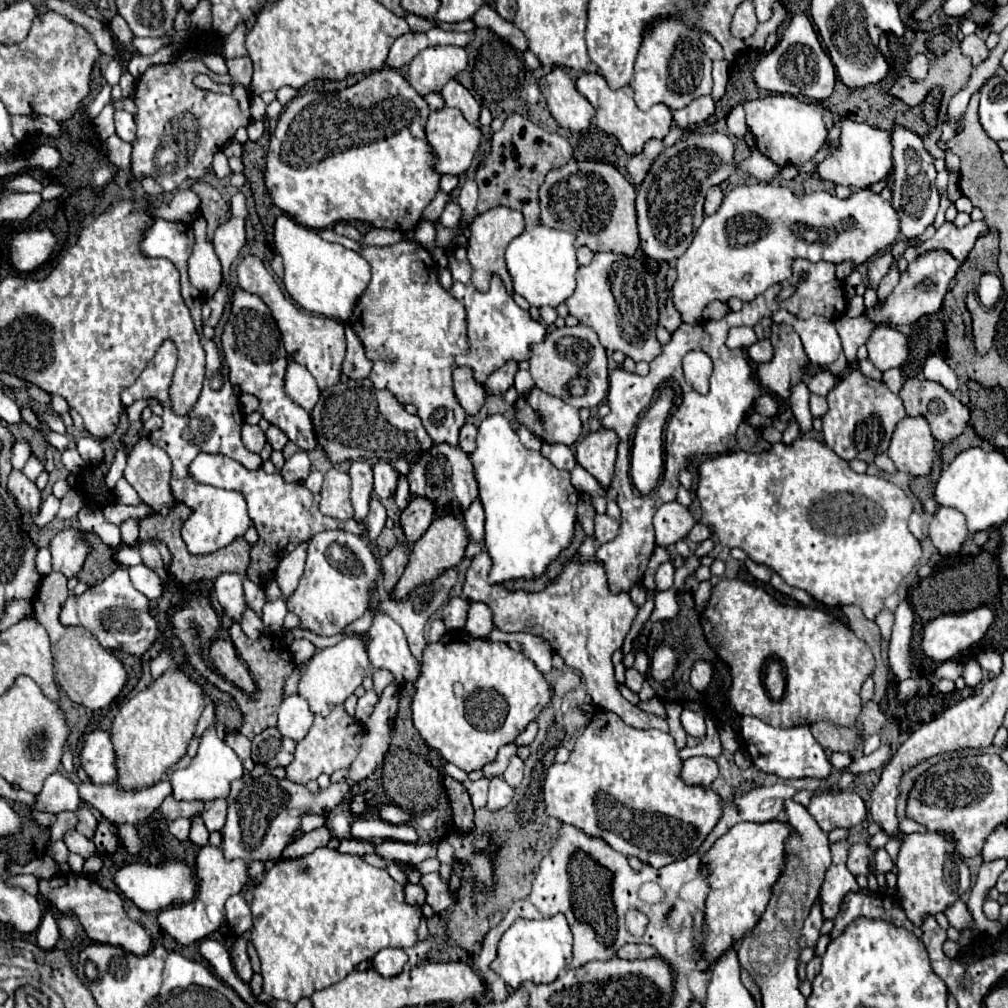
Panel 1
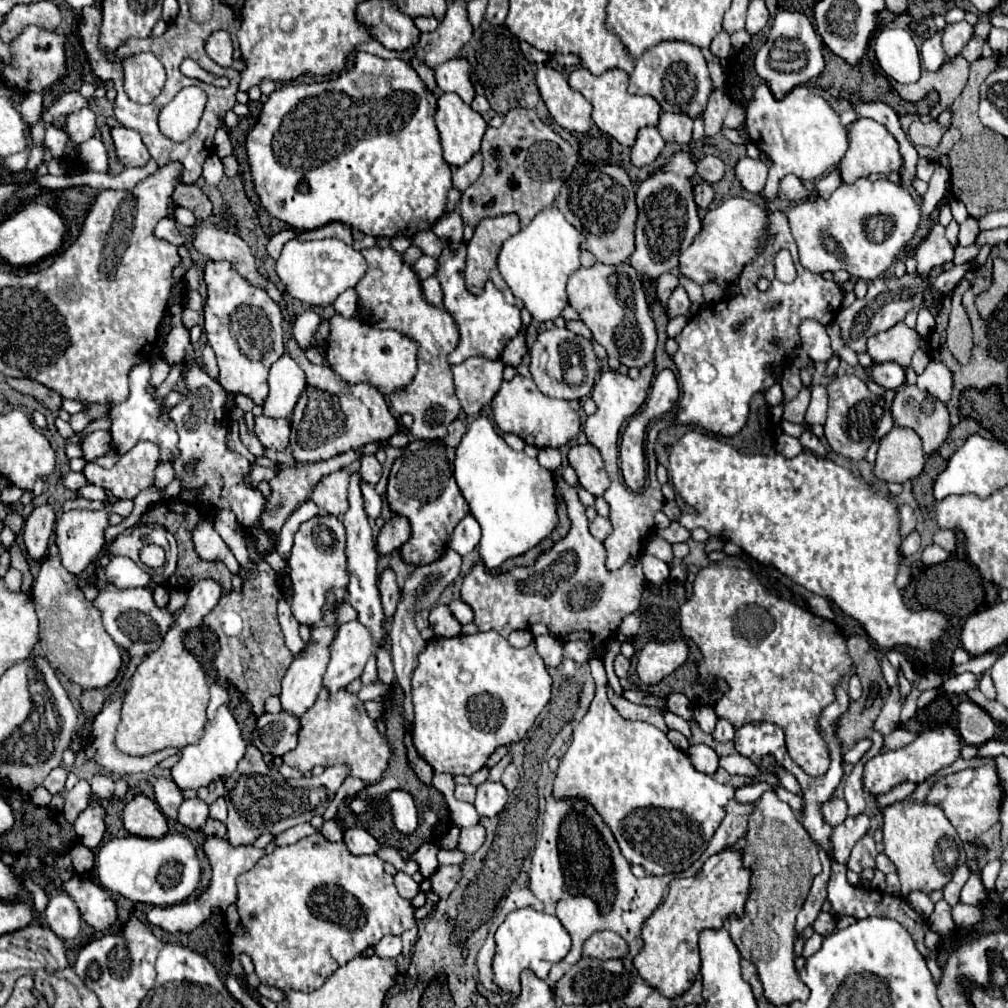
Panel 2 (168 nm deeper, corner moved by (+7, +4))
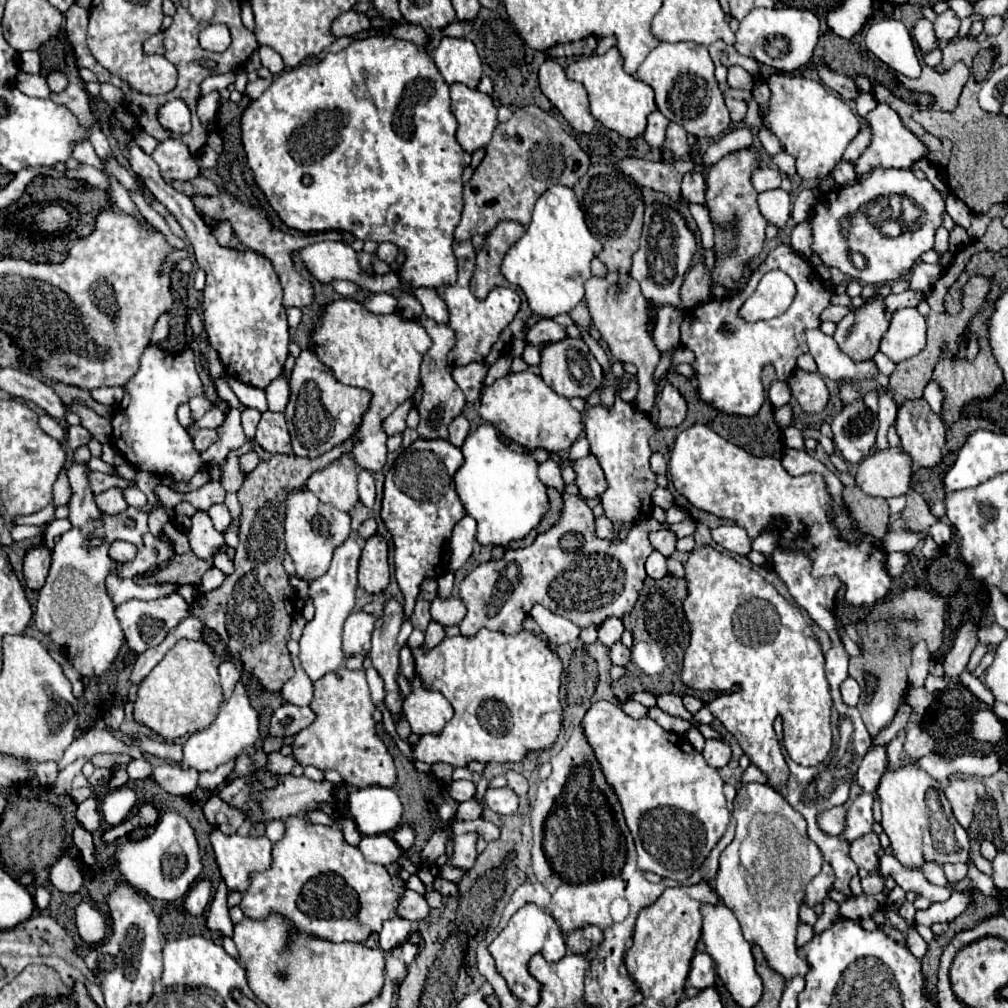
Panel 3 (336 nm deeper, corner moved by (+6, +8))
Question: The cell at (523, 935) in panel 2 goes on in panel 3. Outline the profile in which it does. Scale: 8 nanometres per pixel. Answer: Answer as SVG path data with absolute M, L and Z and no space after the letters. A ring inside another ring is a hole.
M526 904L524 908L520 908L508 922L508 926L494 938L494 942L488 946L490 954L496 960L496 968L498 972L506 978L508 988L512 990L512 994L530 1004L536 1006L540 1002L540 990L538 990L538 980L528 972L528 960L534 954L544 954L548 960L556 962L566 954L566 942L562 938L560 926L556 924L556 920L542 908L538 908L536 904ZM522 986L530 986L536 990L522 990Z

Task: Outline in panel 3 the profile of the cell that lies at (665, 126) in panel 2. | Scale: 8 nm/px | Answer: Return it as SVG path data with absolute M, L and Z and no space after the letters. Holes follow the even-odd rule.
M670 122L664 146L660 146L662 152L670 152L674 158L684 158L688 152L688 142L686 142L686 130L682 126L676 126L676 122Z

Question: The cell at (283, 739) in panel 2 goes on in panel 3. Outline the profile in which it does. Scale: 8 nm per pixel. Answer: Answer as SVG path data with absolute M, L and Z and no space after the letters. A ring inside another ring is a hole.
M284 704L278 710L274 710L272 720L270 720L270 736L290 736L298 734L306 726L314 722L316 714L312 714L310 706L294 706L294 704Z

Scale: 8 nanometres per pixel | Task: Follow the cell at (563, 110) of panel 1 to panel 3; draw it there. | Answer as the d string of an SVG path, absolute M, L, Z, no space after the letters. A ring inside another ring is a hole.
M548 58L540 66L540 90L560 110L576 132L590 134L596 120L588 108L588 94L580 82L568 80L564 68Z

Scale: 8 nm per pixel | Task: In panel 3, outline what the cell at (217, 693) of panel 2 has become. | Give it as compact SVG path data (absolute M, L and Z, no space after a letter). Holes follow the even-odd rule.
M226 660L220 664L220 682L222 682L222 690L224 690L224 698L232 696L232 690L236 686L236 682L240 680L240 670L232 660Z

